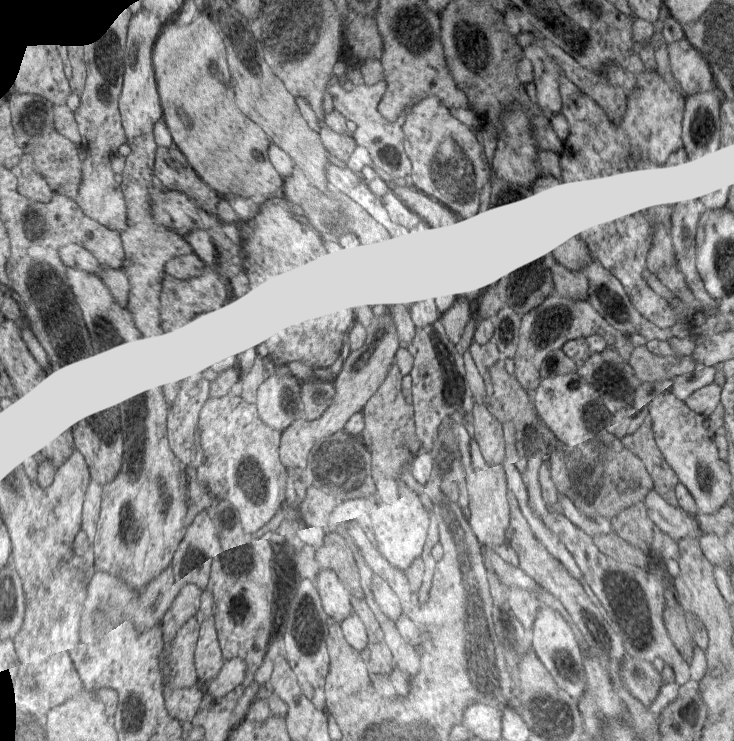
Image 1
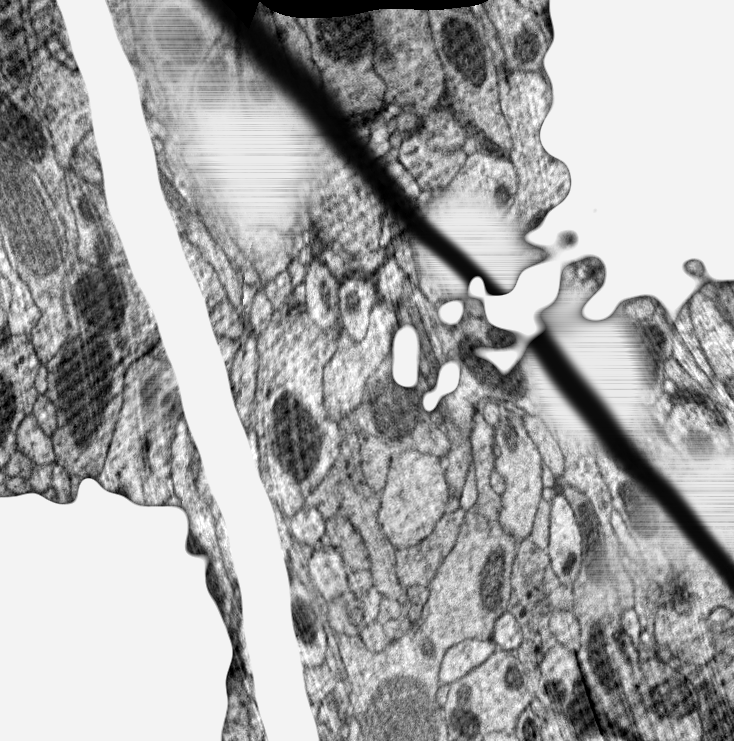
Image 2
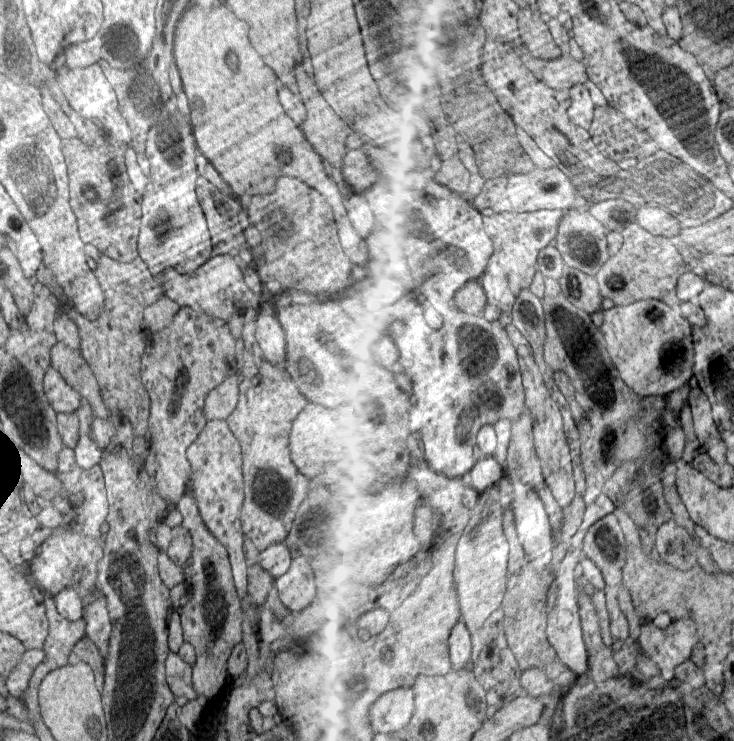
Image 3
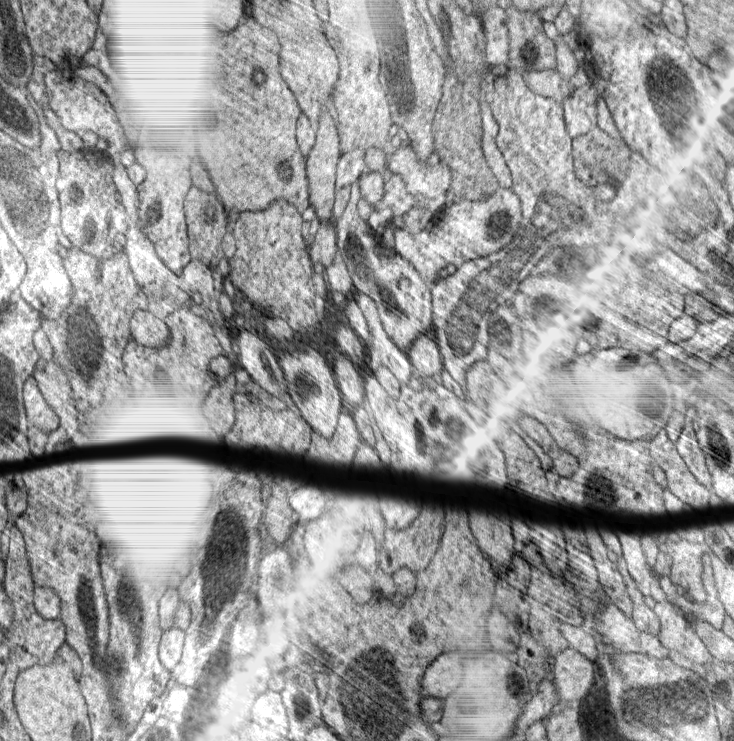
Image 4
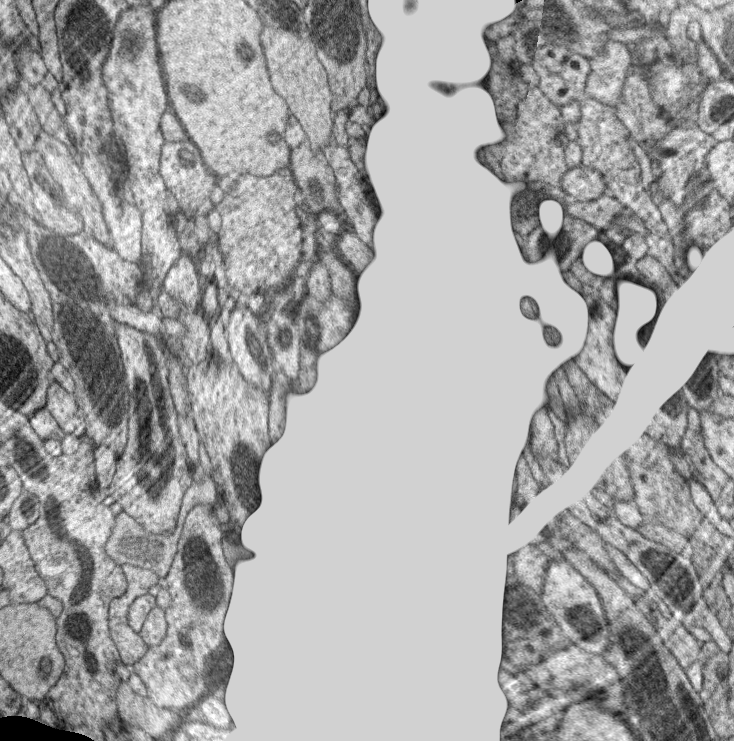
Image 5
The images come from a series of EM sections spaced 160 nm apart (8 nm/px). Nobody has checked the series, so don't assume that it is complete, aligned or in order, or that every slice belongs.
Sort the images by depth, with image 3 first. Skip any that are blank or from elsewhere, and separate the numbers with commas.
3, 4, 2, 5, 1

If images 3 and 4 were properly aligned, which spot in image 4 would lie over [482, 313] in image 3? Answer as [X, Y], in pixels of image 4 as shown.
[442, 389]

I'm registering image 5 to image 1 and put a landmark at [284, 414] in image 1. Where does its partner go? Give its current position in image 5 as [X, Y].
[261, 381]

